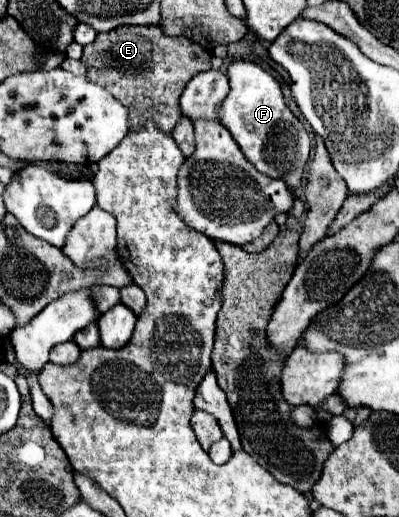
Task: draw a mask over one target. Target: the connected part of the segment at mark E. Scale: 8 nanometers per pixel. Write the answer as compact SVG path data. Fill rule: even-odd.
M126 25L98 33L96 41L84 47L82 63L88 67L90 81L104 85L128 107L132 127L152 119L162 131L170 133L182 115L178 99L196 73L210 69L210 53L186 37L168 37L154 25Z

